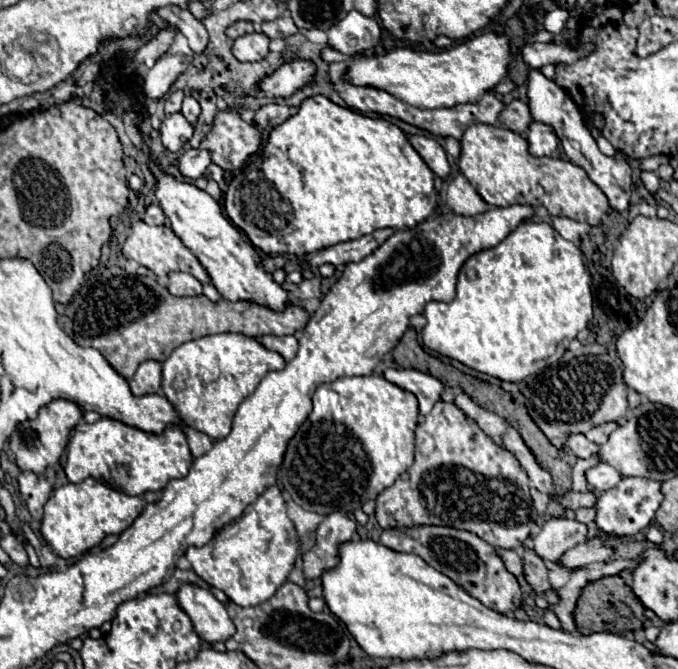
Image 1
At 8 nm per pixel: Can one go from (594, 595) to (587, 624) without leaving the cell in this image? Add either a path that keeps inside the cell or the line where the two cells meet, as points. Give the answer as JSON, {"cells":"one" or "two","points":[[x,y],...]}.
{"cells":"one","points":[[595,610]]}

